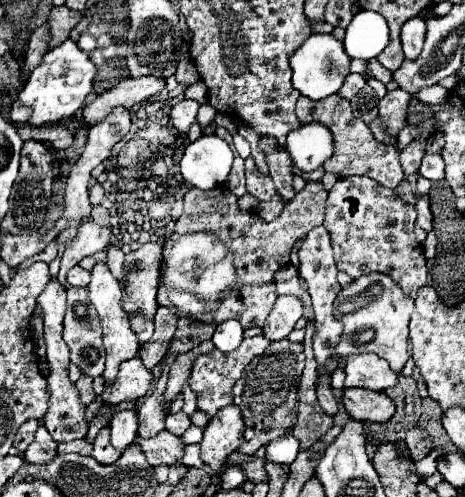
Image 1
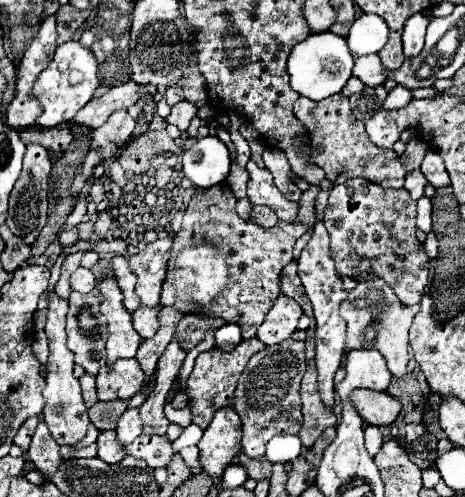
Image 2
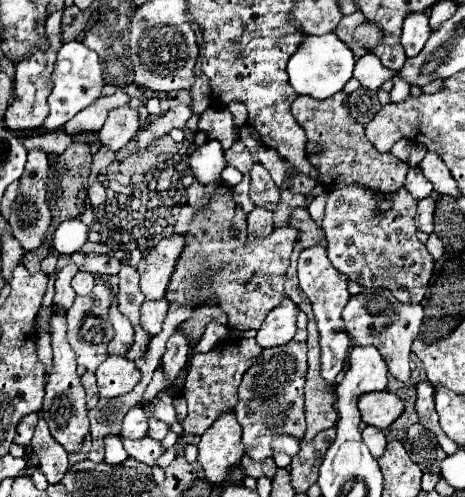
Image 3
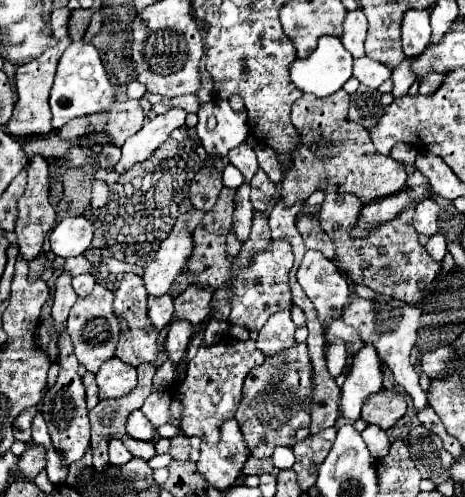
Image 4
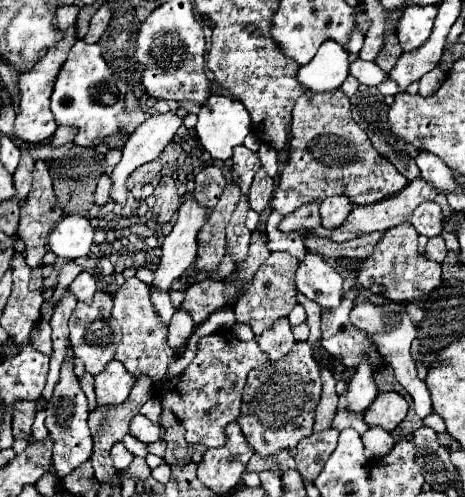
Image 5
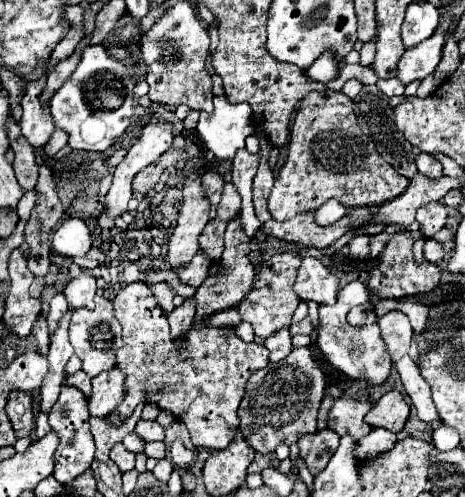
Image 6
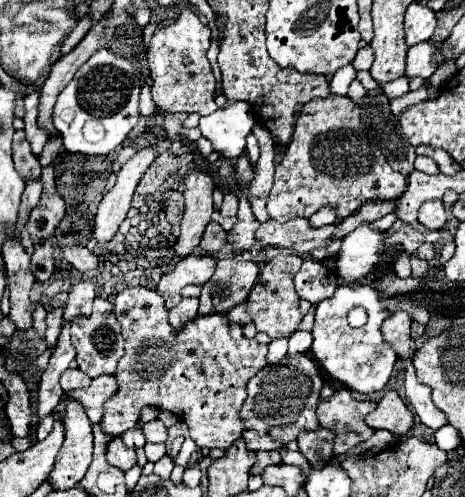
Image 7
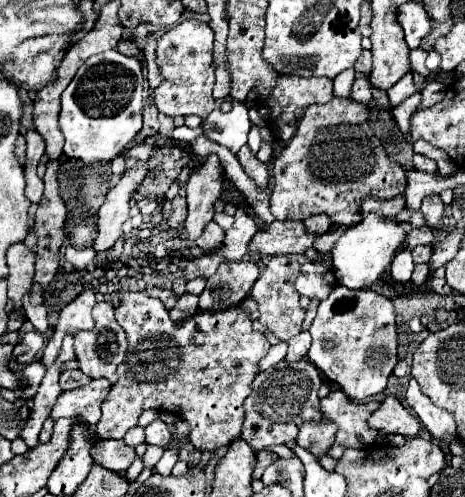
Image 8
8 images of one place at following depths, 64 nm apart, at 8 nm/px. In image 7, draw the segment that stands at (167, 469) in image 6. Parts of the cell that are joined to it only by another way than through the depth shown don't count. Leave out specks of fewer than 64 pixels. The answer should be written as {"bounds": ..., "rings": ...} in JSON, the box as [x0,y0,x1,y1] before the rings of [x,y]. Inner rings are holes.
{"bounds":[154,454,174,480],"rings":[[[166,454],[164,458],[160,458],[160,460],[154,464],[154,474],[160,476],[162,480],[168,480],[172,468],[174,468],[174,462],[172,462],[172,458]]]}

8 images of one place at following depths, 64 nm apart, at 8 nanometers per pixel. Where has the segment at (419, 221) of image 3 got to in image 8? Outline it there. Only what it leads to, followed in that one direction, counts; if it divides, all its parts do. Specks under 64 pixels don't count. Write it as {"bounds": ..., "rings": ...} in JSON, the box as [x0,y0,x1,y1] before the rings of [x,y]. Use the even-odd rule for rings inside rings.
{"bounds":[422,196,444,228],"rings":[[[428,196],[422,204],[422,214],[424,214],[424,220],[426,220],[426,226],[430,228],[436,228],[440,226],[442,218],[444,218],[444,204],[440,200],[440,196]]]}

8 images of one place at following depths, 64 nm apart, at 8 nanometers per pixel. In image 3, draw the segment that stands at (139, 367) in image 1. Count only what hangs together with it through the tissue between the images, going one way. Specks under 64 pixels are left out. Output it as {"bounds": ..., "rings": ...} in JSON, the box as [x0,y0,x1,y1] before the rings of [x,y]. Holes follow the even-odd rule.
{"bounds":[96,356,140,398],"rings":[[[110,356],[98,366],[96,378],[100,398],[118,398],[132,392],[132,388],[140,382],[140,370],[126,358]]]}

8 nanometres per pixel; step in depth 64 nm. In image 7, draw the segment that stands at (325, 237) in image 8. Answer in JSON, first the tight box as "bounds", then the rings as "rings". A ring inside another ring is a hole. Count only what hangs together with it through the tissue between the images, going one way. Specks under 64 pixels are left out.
{"bounds":[332,202,394,238],"rings":[[[368,202],[368,204],[364,204],[356,214],[348,216],[348,220],[342,220],[342,222],[338,224],[338,230],[334,232],[332,238],[344,238],[350,230],[358,228],[360,224],[364,224],[364,222],[374,222],[374,220],[378,220],[378,218],[390,214],[390,210],[394,208],[392,204],[394,204],[394,202]]]}

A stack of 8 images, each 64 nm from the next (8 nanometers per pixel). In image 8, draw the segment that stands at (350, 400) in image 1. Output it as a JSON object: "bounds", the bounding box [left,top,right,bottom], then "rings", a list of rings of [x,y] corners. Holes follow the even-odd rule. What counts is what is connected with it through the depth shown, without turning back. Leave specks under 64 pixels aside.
{"bounds":[368,394,420,436],"rings":[[[388,394],[380,408],[368,418],[370,428],[376,428],[384,434],[402,434],[416,436],[420,430],[420,420],[410,414],[394,394]]]}

